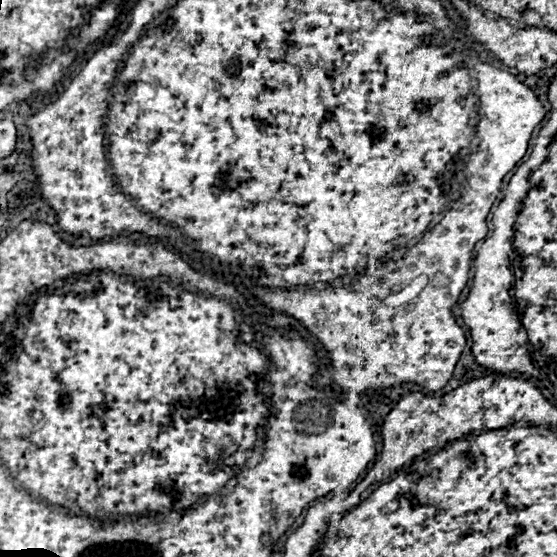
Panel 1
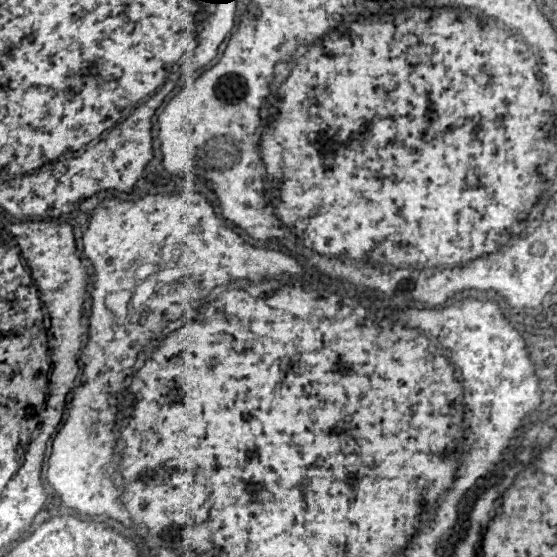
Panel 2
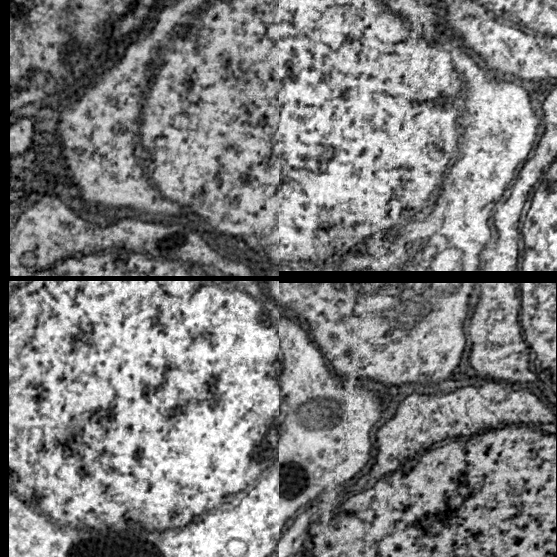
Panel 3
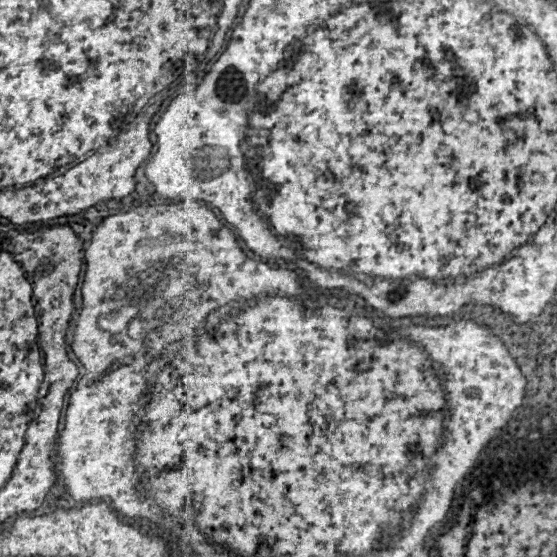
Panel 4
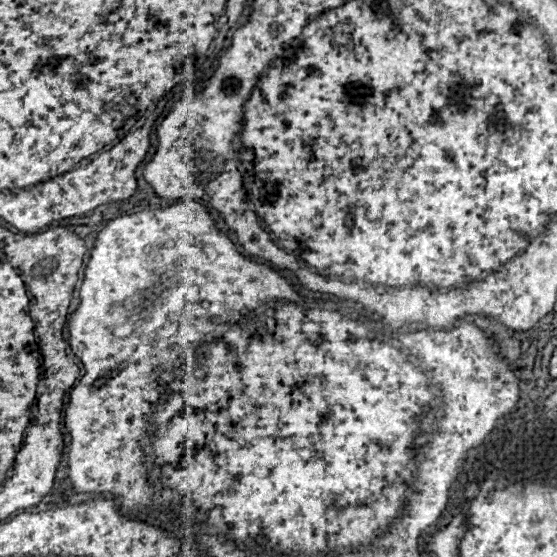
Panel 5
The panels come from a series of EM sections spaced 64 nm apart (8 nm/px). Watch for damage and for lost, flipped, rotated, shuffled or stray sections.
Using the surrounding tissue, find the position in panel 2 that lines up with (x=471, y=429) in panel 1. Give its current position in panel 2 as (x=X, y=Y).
(x=66, y=158)

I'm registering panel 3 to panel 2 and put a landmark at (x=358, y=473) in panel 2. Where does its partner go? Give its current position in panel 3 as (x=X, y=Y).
(x=245, y=70)

